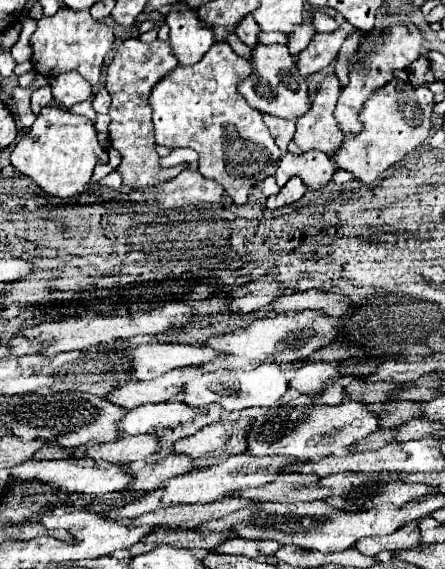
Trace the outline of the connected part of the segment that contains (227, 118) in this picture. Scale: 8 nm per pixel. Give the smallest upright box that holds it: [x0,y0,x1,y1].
[149,41,281,205]

